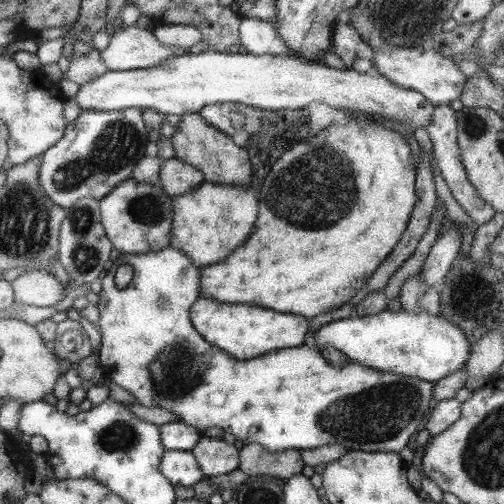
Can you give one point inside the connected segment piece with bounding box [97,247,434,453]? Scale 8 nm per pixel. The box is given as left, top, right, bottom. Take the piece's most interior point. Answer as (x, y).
(293, 398)

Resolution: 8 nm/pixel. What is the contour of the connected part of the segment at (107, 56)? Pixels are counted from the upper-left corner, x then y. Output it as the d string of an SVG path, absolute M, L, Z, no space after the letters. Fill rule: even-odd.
M135 24L115 31L100 55L110 71L136 70L158 66L170 56L186 54L186 49L168 47L160 43L152 31Z

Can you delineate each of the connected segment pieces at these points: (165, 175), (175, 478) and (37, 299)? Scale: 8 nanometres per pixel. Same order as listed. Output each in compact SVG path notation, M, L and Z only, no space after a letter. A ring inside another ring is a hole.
M165 159L159 170L160 185L171 197L196 190L205 182L204 173L180 159Z
M165 450L159 467L173 485L192 487L206 478L192 451Z
M32 269L12 282L15 301L27 305L56 306L64 296L63 286L50 272Z

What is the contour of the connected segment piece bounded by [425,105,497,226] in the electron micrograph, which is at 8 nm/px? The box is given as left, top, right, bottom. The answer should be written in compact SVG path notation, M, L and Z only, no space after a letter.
M435 105L430 124L428 124L425 129L429 133L433 144L434 165L438 167L440 174L442 174L444 180L446 180L456 202L462 206L462 209L466 211L466 214L477 223L478 226L489 222L497 213L483 198L480 198L478 191L467 177L461 159L461 152L458 148L456 111L452 109L450 105Z

